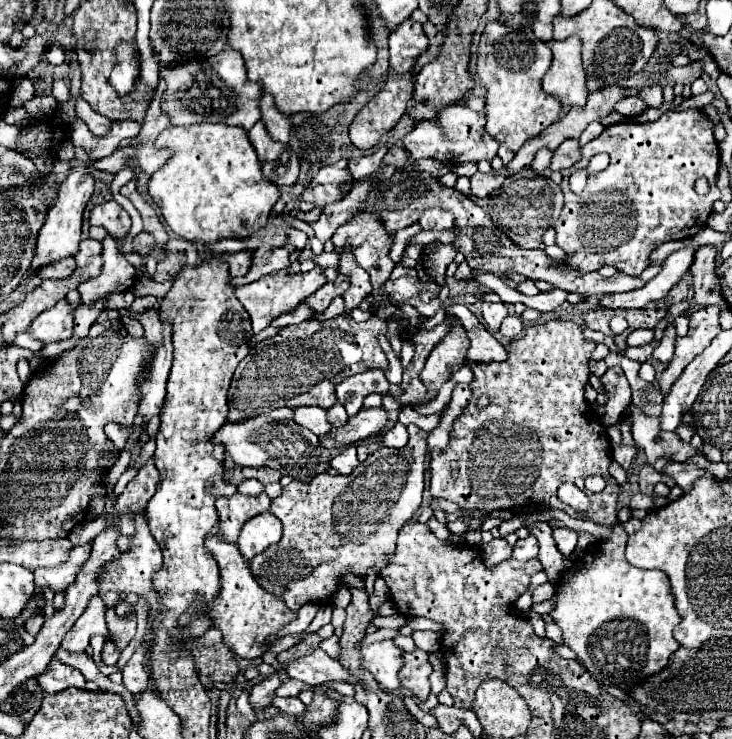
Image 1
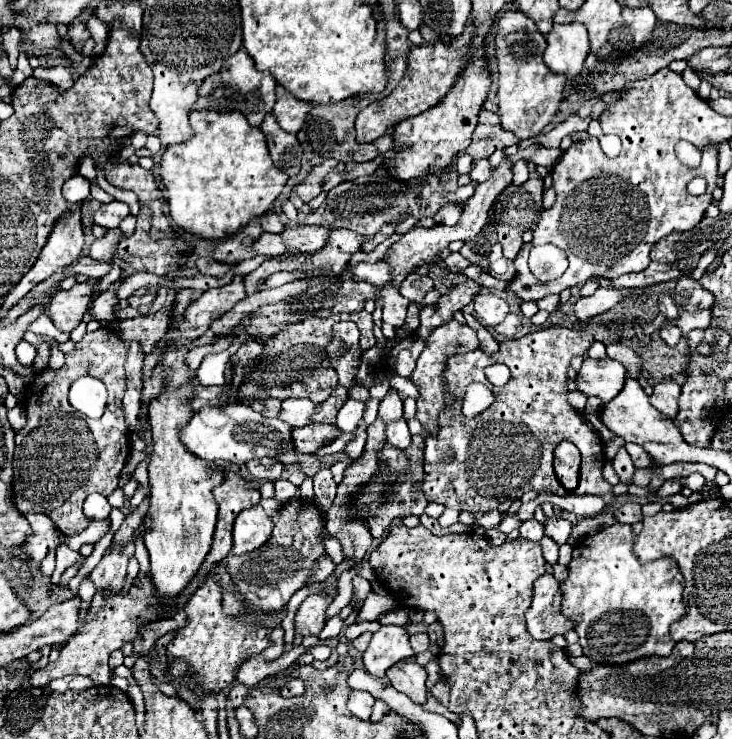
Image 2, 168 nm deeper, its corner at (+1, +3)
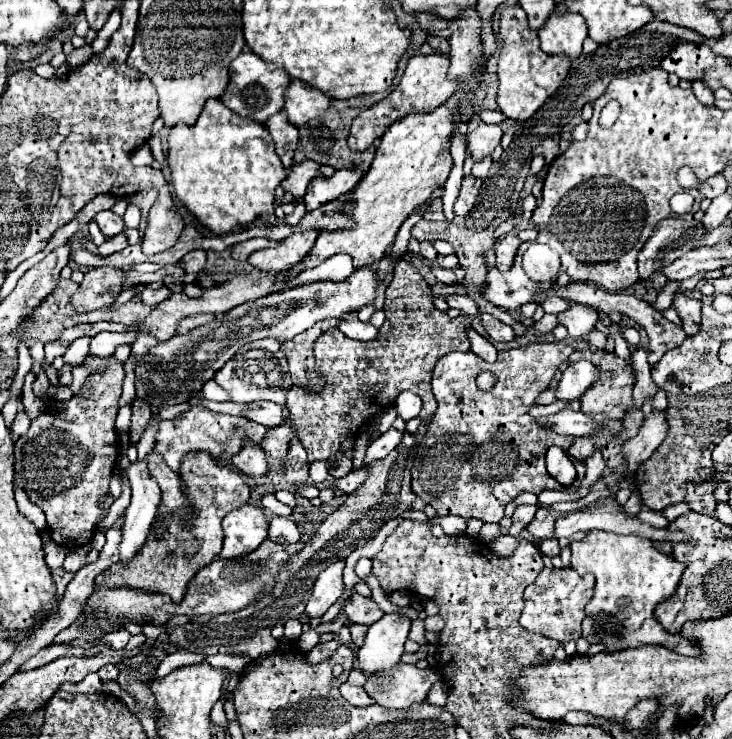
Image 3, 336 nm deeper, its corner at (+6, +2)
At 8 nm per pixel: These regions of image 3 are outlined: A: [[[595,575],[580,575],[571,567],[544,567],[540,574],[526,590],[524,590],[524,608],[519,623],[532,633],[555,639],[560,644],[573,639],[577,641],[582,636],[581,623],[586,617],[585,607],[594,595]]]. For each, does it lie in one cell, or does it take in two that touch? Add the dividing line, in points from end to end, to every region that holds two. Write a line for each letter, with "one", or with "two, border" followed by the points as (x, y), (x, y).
A: one

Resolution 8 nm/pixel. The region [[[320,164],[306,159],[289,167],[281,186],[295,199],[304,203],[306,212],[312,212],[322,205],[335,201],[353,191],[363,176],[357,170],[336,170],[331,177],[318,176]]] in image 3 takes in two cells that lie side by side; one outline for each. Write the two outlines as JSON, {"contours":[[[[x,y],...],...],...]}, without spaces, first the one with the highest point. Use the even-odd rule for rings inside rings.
{"contours":[[[[304,158],[300,163],[293,163],[281,186],[284,191],[291,193],[296,197],[296,200],[300,201],[302,196],[306,194],[308,184],[318,177],[318,169],[320,169],[320,164],[312,159]]],[[[348,169],[336,170],[331,177],[320,175],[308,184],[306,194],[300,201],[304,203],[306,212],[312,212],[353,191],[362,176],[360,171]]]]}

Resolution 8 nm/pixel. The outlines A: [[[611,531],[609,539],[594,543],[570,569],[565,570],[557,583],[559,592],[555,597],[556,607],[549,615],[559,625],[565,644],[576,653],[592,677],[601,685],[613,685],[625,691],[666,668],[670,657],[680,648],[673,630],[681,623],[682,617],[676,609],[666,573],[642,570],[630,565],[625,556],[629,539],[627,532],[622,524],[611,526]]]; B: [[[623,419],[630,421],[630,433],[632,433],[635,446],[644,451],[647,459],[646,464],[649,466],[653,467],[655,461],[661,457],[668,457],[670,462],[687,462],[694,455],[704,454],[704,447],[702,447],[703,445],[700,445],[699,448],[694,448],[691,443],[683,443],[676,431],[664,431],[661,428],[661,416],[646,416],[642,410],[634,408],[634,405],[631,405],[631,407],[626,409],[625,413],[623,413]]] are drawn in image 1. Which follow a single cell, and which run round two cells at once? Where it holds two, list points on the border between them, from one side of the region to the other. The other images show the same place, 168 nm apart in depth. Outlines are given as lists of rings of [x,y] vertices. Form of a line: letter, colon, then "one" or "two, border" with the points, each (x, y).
A: one
B: one

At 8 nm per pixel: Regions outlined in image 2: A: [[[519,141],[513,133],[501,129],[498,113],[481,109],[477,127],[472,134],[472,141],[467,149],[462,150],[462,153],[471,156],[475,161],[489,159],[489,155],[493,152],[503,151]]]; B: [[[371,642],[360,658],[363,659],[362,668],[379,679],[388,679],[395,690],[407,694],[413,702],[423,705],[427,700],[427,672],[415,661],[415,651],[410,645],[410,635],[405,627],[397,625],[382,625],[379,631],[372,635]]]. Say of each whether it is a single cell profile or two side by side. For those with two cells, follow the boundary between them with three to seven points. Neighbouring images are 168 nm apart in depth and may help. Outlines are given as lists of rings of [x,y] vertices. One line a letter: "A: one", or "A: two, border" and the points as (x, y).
A: one
B: two, border (413, 657), (404, 657), (397, 661), (385, 673), (386, 678)

